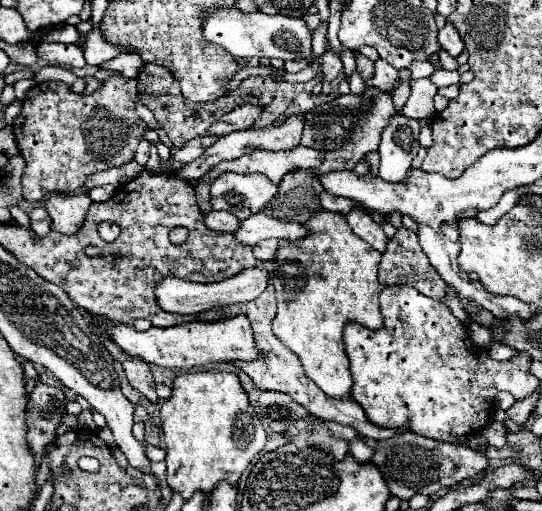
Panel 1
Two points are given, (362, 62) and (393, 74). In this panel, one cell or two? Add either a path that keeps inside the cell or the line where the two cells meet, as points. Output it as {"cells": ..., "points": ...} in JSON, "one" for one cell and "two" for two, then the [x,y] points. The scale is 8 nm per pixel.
{"cells":"two","points":[[364,81],[369,81],[373,78],[373,75],[375,74],[375,62]]}

